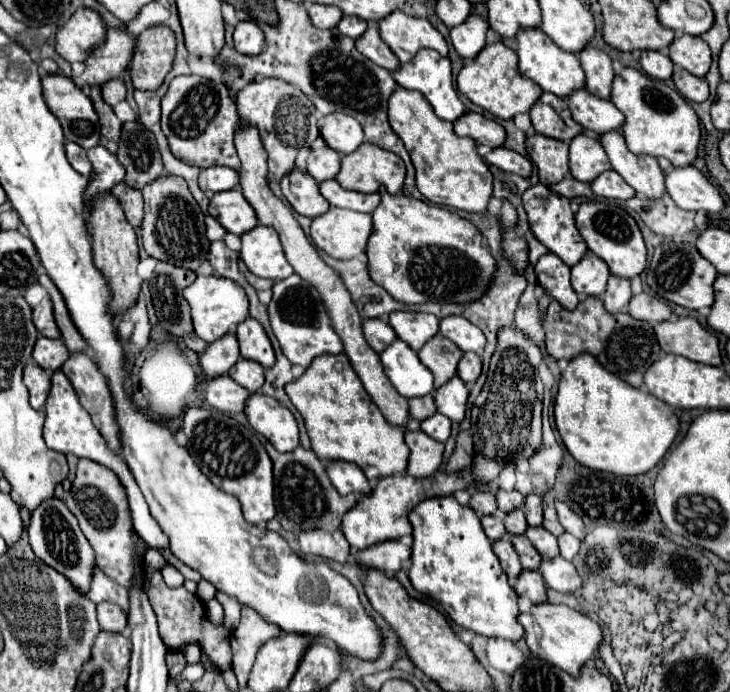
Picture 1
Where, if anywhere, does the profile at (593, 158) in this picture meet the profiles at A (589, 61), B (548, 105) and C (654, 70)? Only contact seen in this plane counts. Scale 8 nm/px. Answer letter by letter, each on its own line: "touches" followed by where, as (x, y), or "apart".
A: apart
B: touches (576, 135)
C: apart

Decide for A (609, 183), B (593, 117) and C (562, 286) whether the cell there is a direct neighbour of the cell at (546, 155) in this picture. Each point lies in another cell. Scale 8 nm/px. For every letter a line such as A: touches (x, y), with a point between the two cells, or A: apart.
A: apart
B: apart
C: apart

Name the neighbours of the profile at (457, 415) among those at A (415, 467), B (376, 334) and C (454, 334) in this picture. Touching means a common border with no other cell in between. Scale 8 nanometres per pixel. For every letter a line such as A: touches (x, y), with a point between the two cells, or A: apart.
A: apart
B: apart
C: apart

